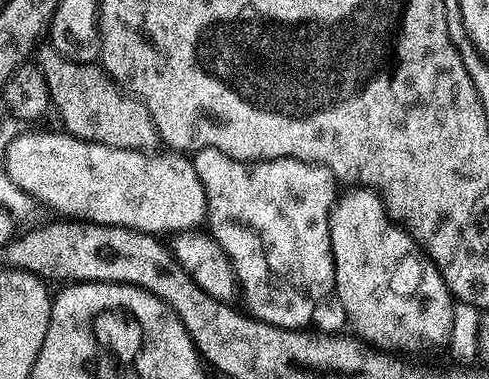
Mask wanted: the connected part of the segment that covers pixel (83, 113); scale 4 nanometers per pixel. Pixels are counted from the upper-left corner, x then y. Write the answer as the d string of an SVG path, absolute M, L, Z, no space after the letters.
M46 42L36 52L36 63L44 82L47 83L48 94L50 95L50 107L53 115L58 115L58 120L66 135L75 136L88 142L96 142L104 146L112 146L120 150L136 150L137 152L155 151L159 147L158 127L152 122L152 114L142 105L142 101L136 96L131 96L126 89L108 74L105 68L97 63L81 64L75 60L69 60L64 54L60 54L54 45Z

